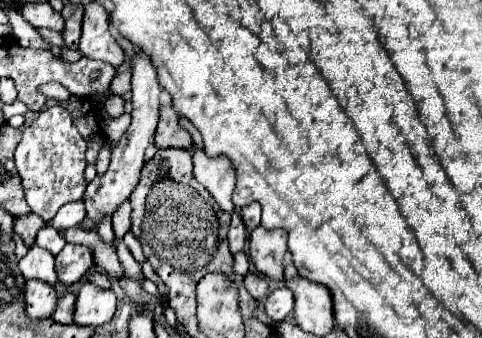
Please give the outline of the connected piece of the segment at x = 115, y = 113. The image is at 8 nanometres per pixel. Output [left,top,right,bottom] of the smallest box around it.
[104,95,125,117]

